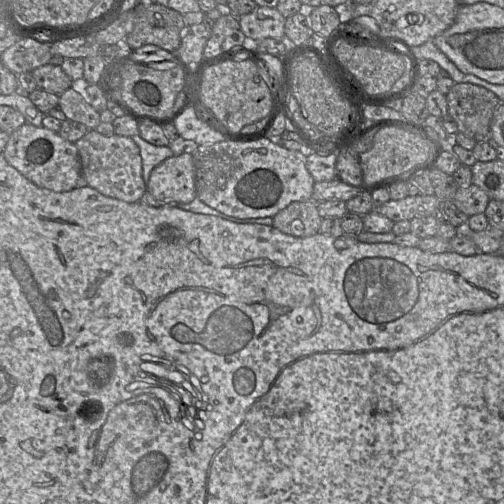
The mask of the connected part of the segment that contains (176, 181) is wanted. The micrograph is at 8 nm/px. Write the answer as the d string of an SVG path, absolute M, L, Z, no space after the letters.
M173 155L161 162L152 170L146 188L159 200L192 202L197 196L193 155Z

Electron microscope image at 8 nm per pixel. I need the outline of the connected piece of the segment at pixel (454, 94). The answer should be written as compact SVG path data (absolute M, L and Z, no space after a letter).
M455 83L446 94L448 115L455 121L458 132L476 142L491 141L490 123L501 101L488 89L472 83Z

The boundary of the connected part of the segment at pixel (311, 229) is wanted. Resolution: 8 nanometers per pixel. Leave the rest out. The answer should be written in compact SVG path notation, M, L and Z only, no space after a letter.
M294 201L273 217L272 226L287 235L308 237L320 233L322 219L316 202Z

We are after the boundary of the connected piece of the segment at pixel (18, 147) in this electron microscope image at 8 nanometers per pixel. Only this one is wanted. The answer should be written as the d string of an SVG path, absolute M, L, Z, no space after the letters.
M25 123L13 131L2 154L11 167L35 186L53 192L73 190L82 175L75 143L63 139L58 133L43 126Z

